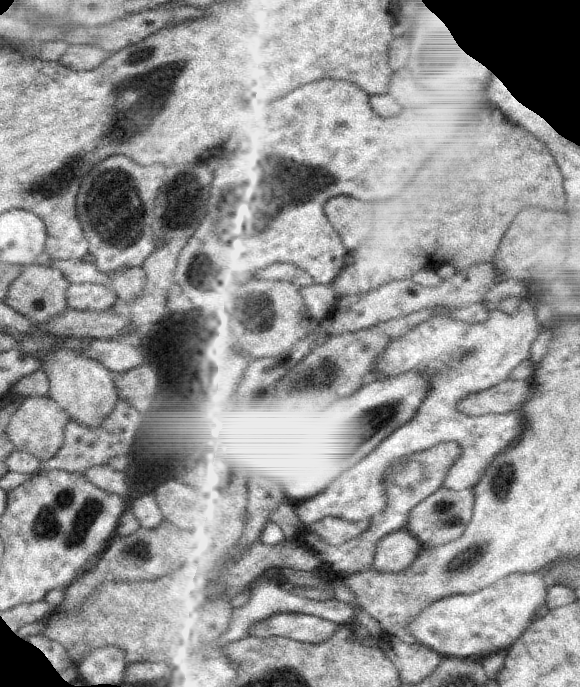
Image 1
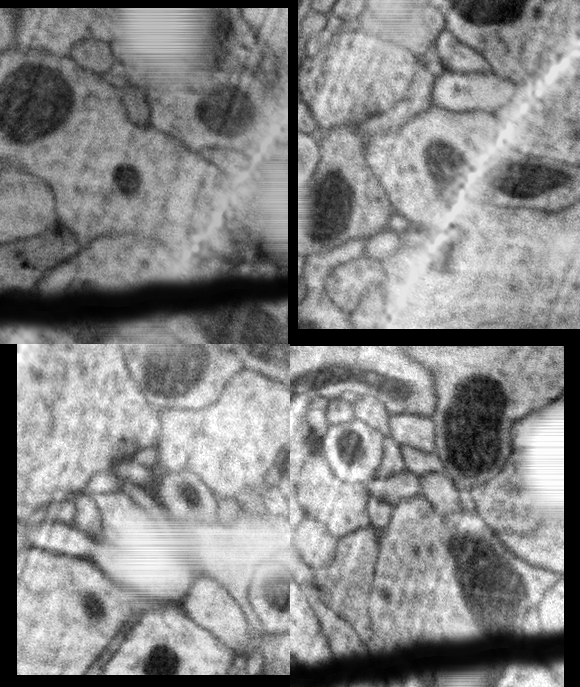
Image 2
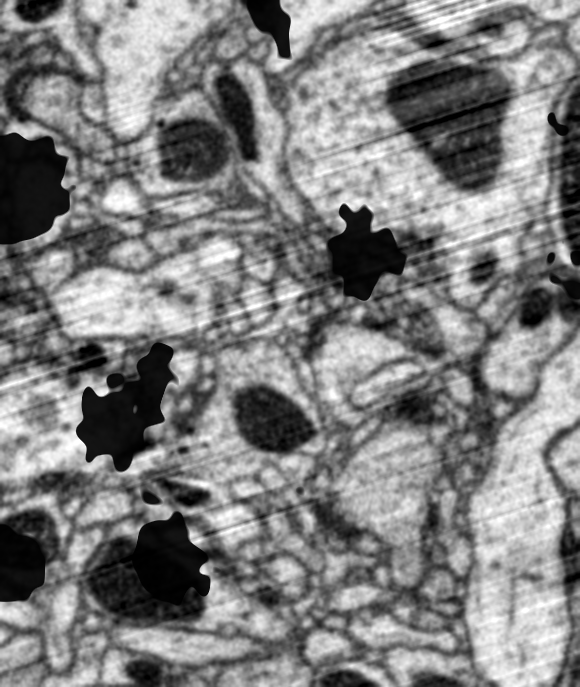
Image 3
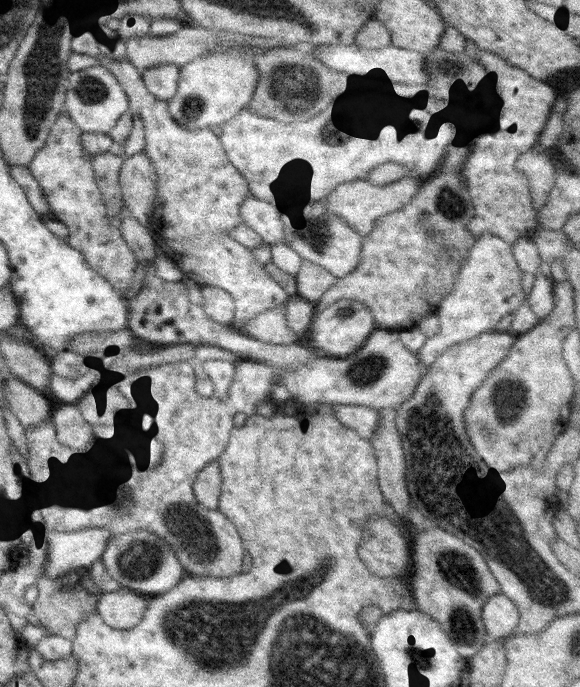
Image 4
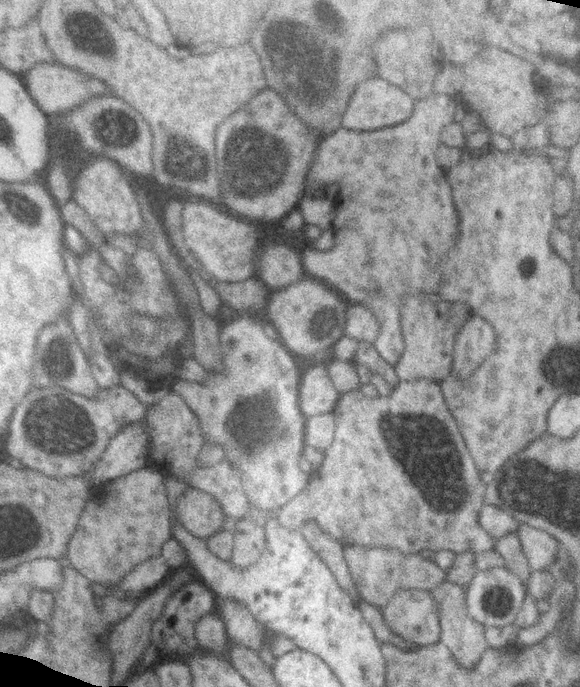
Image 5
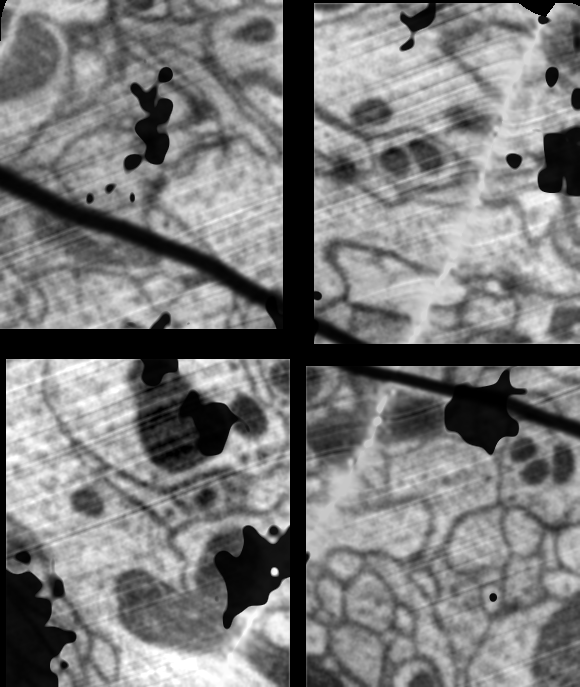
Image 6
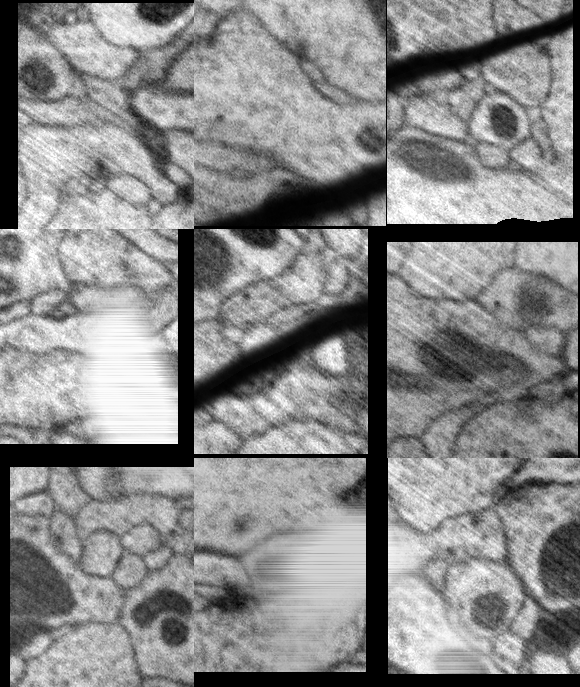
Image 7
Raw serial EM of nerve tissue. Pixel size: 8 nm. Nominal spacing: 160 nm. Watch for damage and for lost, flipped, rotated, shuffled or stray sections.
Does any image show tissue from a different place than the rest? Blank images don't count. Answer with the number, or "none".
3

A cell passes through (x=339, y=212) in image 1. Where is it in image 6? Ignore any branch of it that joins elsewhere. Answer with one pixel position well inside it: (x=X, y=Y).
(x=162, y=288)

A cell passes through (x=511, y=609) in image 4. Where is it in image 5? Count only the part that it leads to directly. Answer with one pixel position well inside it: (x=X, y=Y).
(x=55, y=88)

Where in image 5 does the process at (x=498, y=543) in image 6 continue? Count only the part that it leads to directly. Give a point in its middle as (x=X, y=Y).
(x=377, y=571)

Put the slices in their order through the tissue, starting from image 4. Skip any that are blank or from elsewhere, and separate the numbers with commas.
4, 5, 2, 7, 6, 1

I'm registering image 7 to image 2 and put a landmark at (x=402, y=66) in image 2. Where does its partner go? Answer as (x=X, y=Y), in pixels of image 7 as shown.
(x=88, y=485)

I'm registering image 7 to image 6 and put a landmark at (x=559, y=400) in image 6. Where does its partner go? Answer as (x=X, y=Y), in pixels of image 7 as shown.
(x=164, y=518)

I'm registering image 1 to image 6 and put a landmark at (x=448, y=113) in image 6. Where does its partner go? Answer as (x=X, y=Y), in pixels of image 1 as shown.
(x=463, y=565)

